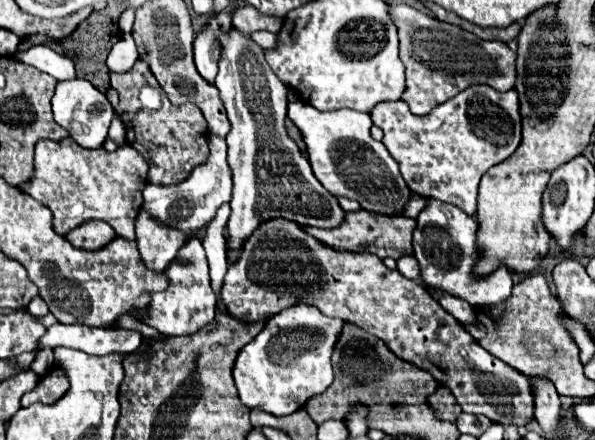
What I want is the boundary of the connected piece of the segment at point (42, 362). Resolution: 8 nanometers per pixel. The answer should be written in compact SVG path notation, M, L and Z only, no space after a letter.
M44 348L44 350L37 351L30 368L38 376L42 376L42 374L52 369L54 362L53 349Z

